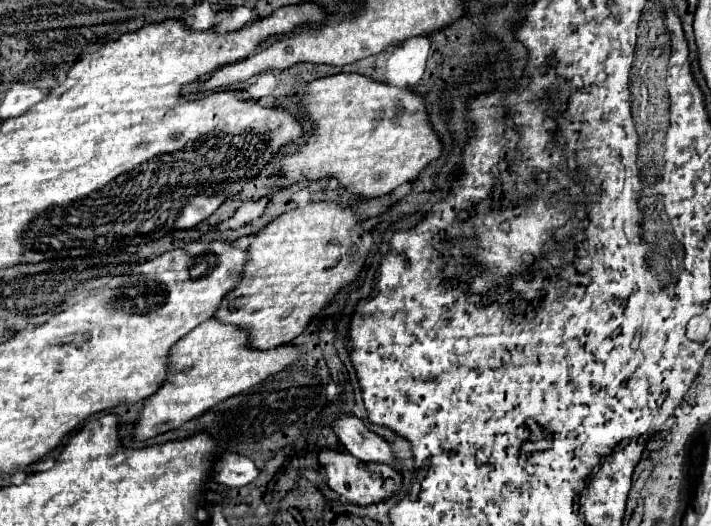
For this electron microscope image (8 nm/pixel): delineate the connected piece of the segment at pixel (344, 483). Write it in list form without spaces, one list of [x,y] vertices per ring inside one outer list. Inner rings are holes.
[[[322,450],[320,452],[320,464],[326,470],[326,482],[328,482],[328,486],[334,492],[338,492],[340,496],[344,496],[350,504],[356,504],[356,506],[370,506],[370,504],[378,504],[378,502],[388,500],[392,494],[386,494],[384,488],[382,488],[382,482],[386,478],[392,478],[396,482],[396,488],[402,486],[402,474],[398,470],[382,466],[382,464],[376,464],[376,468],[374,468],[372,464],[360,462],[358,458],[354,458],[350,454]]]

